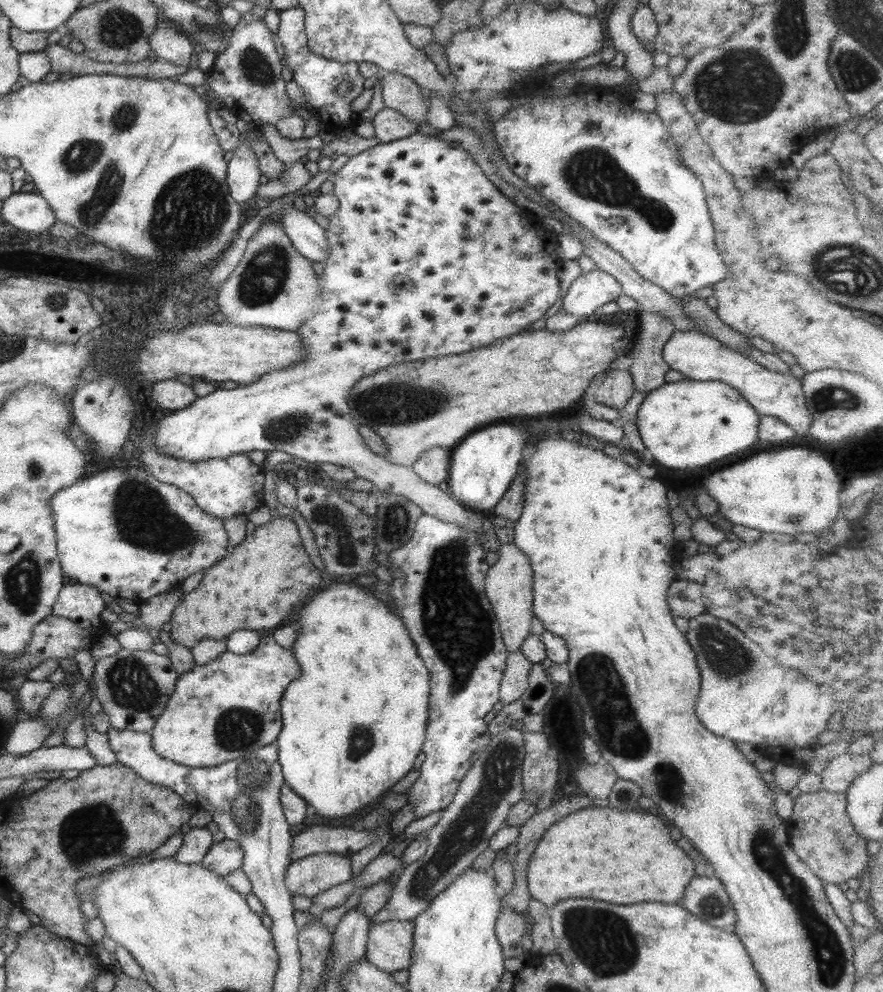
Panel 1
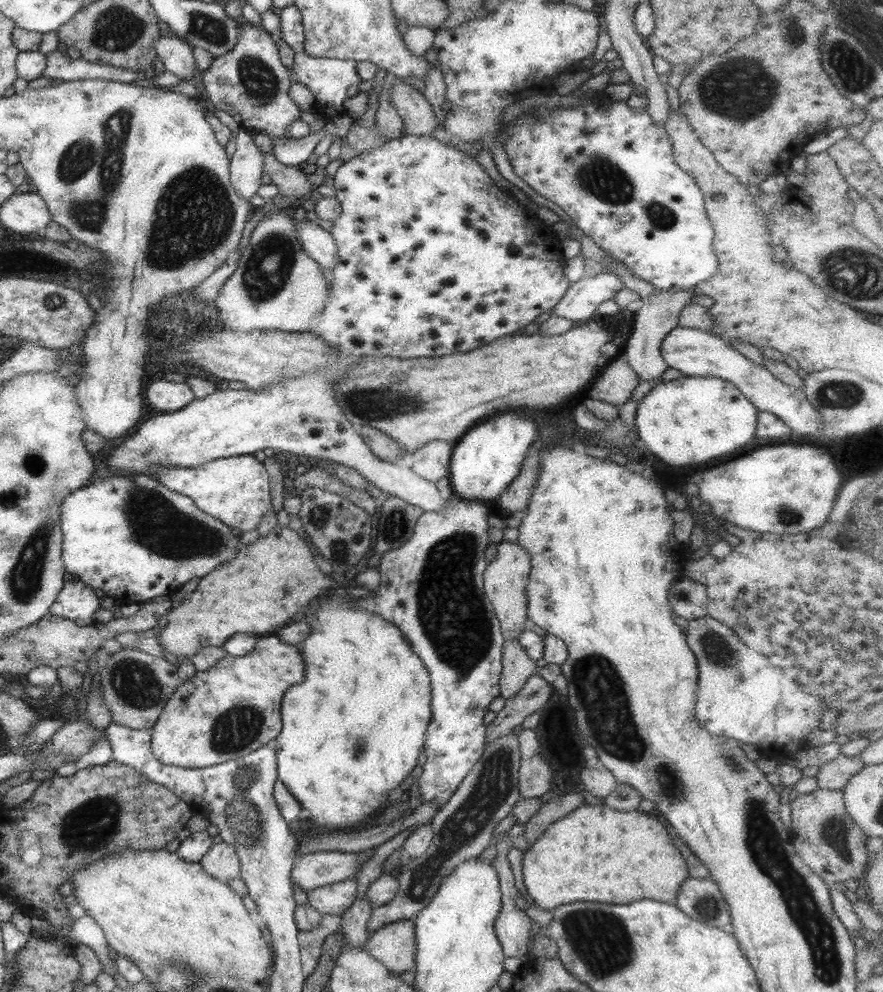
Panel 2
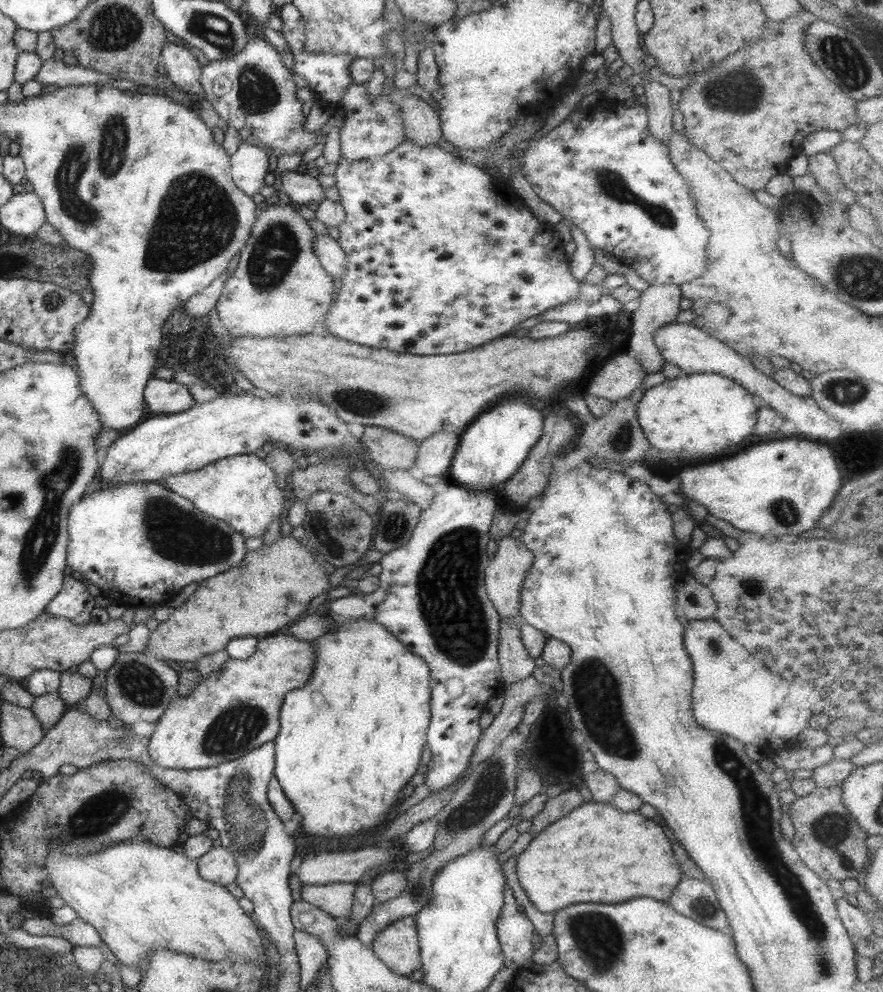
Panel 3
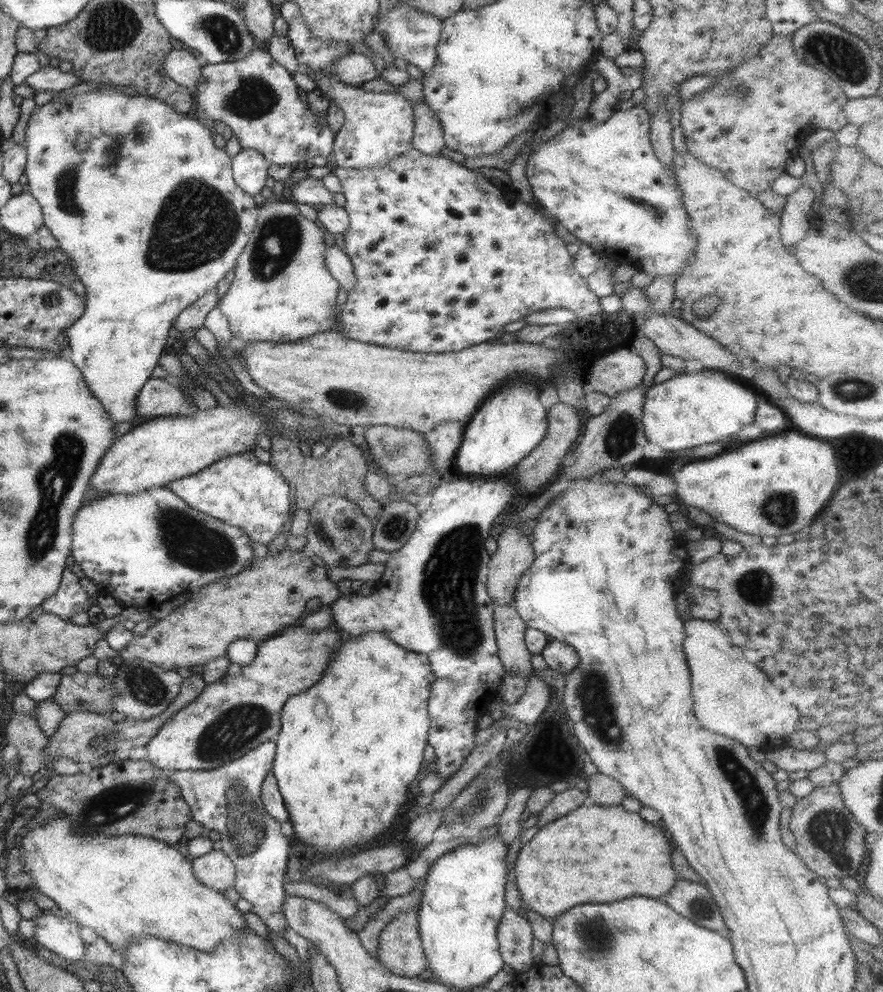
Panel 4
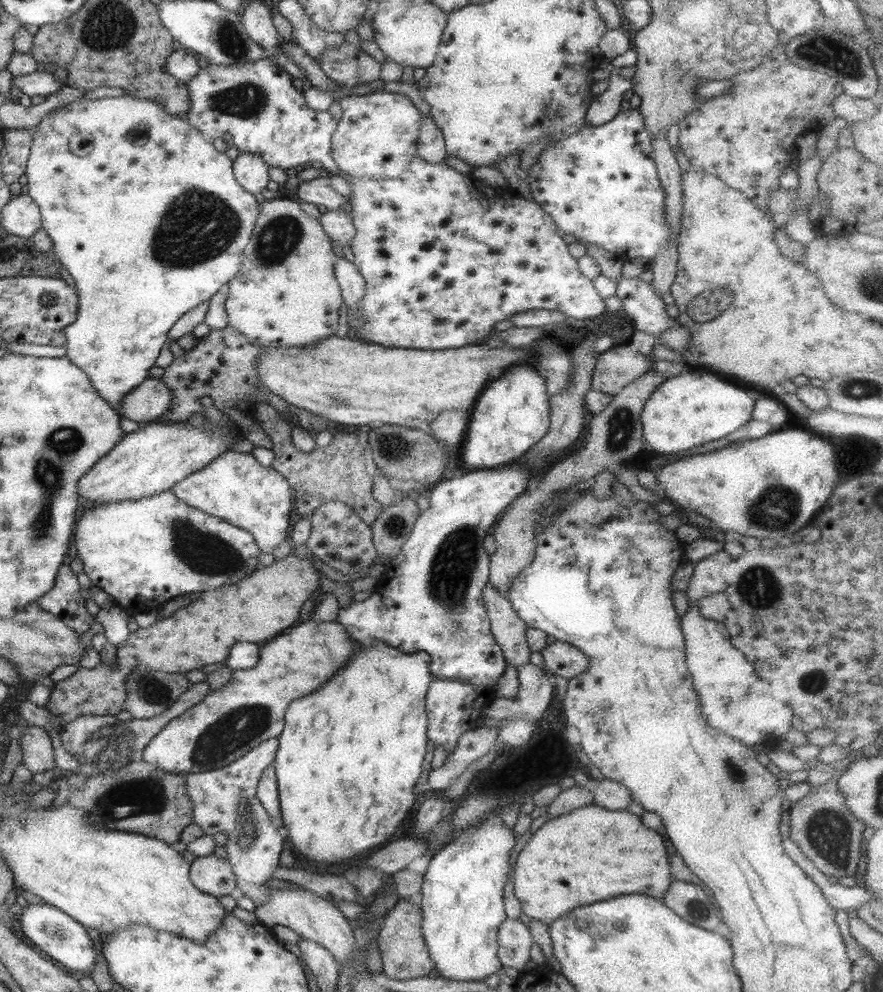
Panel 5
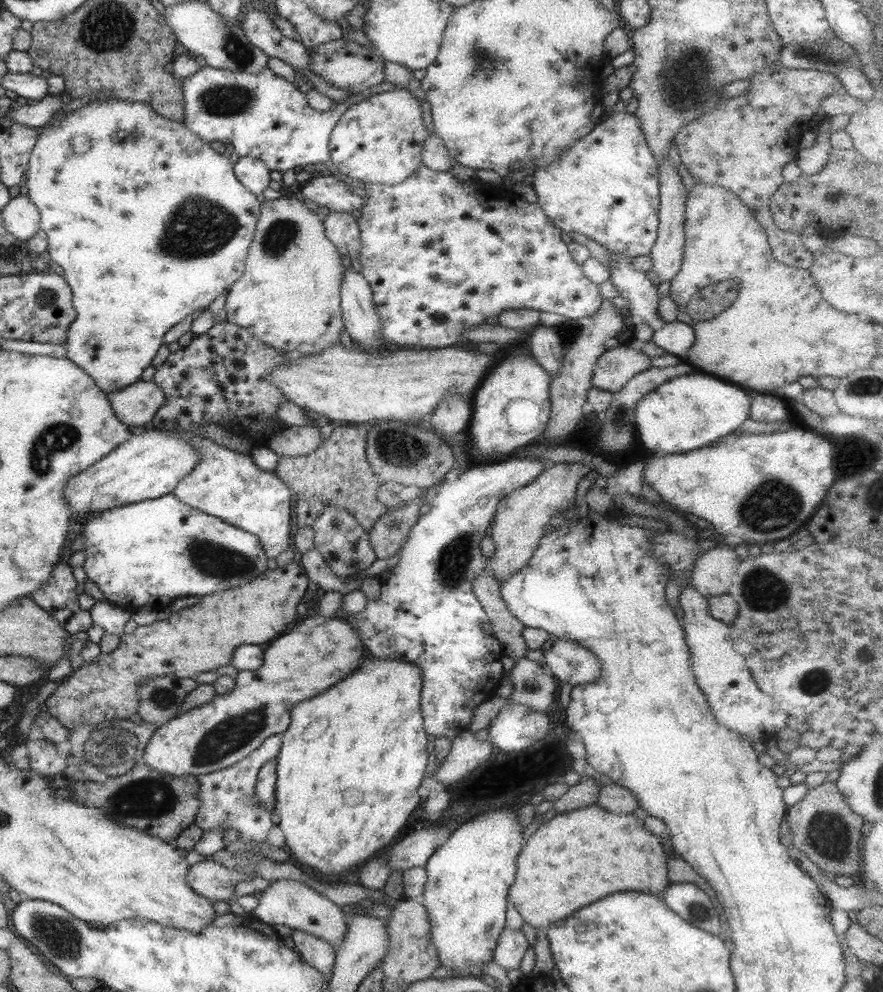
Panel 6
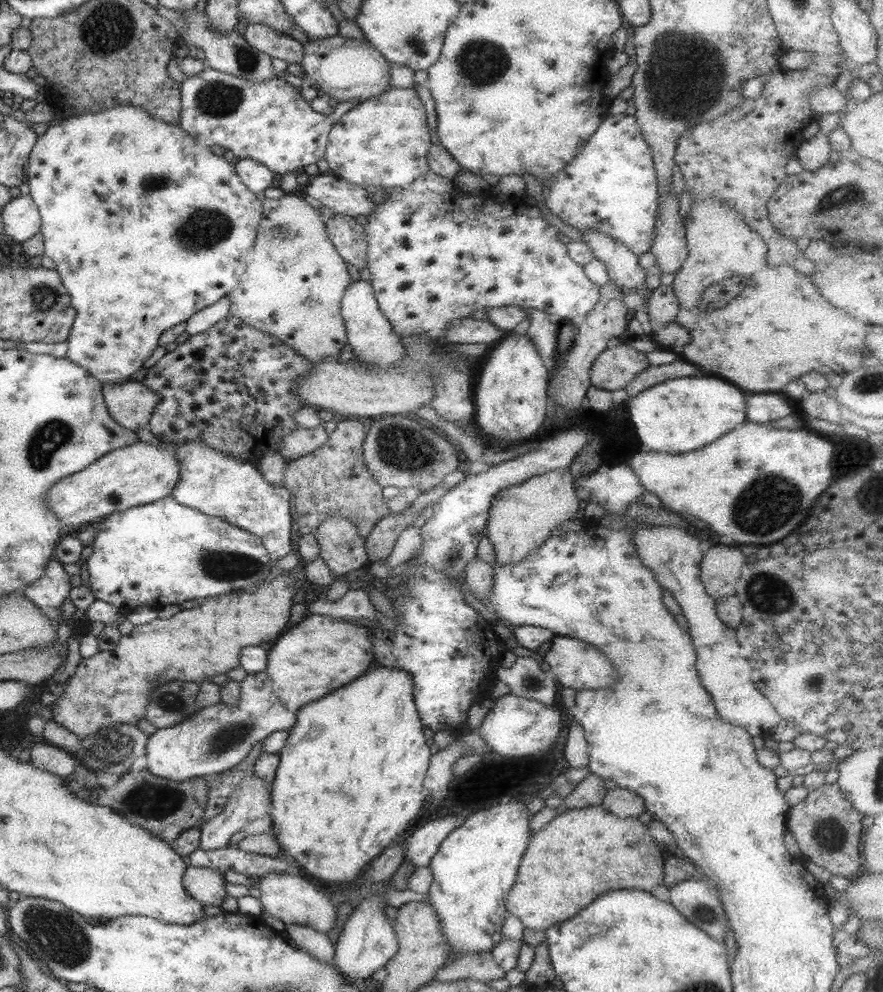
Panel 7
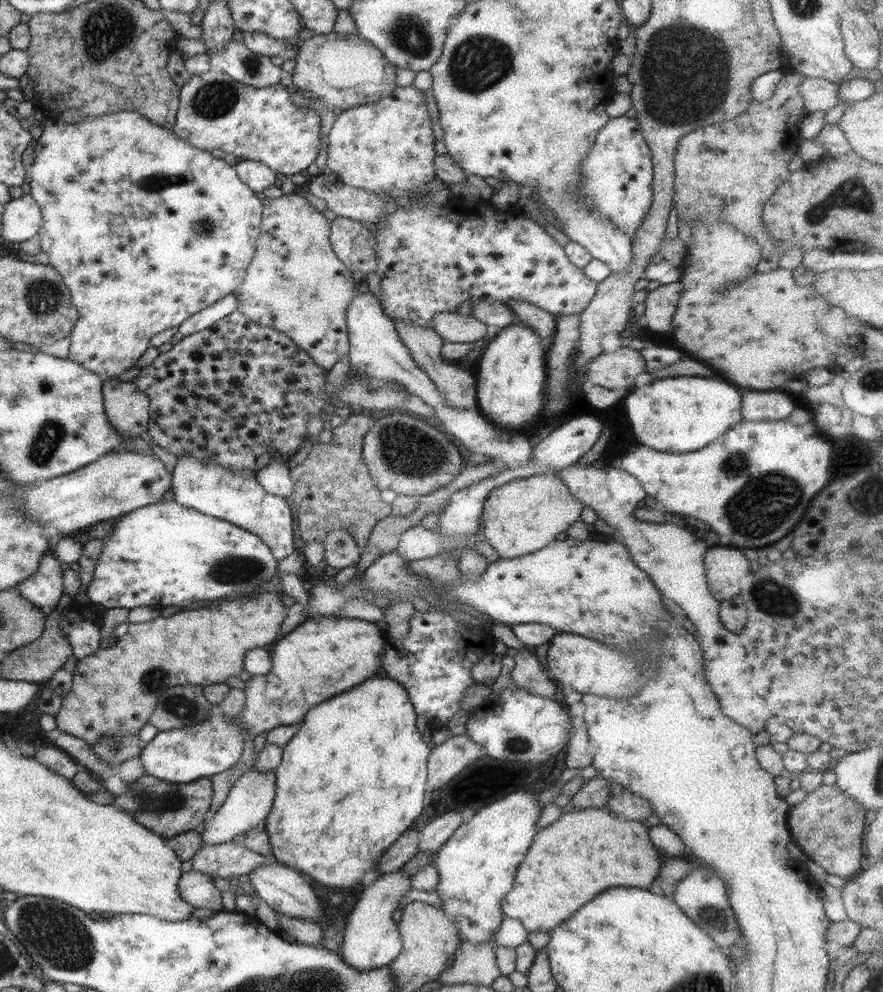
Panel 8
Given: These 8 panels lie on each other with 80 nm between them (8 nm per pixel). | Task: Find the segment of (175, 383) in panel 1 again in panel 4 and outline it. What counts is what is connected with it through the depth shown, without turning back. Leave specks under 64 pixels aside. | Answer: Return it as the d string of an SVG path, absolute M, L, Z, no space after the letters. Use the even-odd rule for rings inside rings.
M149 378L135 396L135 422L167 417L169 415L193 416L197 408L187 401L179 388L172 382L161 378Z

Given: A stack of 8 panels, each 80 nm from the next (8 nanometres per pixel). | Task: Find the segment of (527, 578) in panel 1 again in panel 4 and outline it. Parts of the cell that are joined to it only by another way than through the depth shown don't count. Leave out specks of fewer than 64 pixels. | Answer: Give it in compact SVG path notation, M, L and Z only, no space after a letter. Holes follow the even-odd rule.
M520 524L501 530L496 546L488 562L486 591L493 601L511 604L517 578L531 566L534 550L529 535L523 535Z

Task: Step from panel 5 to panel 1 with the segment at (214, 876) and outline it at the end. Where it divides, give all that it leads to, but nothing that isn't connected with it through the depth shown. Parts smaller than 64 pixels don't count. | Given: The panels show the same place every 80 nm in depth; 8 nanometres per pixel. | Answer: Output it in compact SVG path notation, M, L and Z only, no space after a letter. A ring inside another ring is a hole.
M224 838L221 842L214 843L209 847L209 851L206 852L199 864L215 875L224 877L240 868L242 862L241 847Z

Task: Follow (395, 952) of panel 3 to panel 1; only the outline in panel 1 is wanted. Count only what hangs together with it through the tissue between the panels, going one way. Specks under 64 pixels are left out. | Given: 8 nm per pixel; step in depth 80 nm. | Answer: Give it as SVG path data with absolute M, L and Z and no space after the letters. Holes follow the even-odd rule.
M388 921L368 925L364 958L385 973L405 970L412 951L411 921Z

